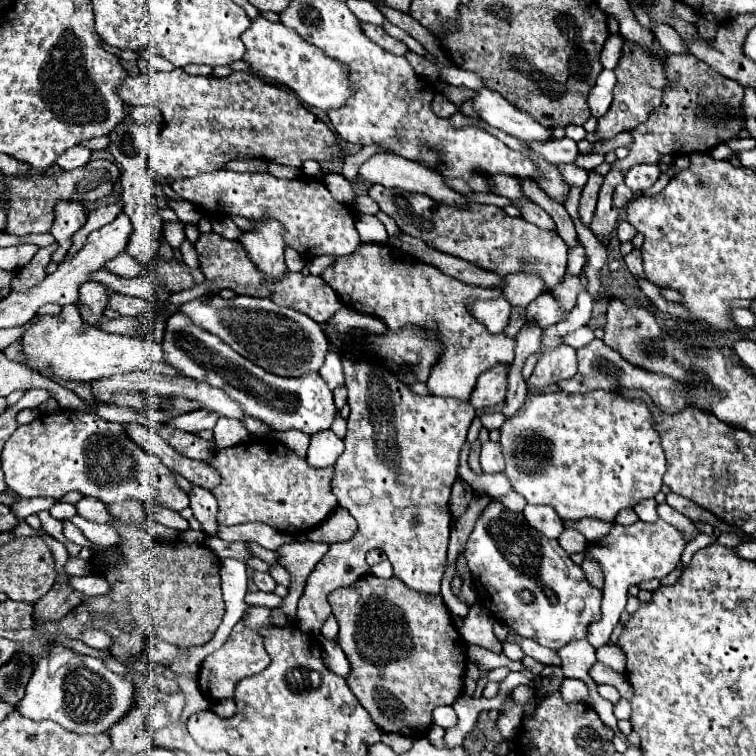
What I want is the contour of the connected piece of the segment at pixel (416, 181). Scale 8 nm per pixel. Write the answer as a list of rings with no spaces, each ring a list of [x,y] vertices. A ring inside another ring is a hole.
[[[380,152],[380,154],[374,154],[372,158],[368,158],[364,164],[360,164],[358,168],[358,174],[360,178],[364,178],[366,182],[370,184],[382,184],[382,186],[388,186],[388,188],[400,188],[400,190],[410,190],[410,192],[420,192],[420,194],[426,194],[430,198],[436,198],[438,202],[446,202],[446,204],[452,204],[452,206],[462,206],[462,204],[468,204],[468,200],[450,190],[442,176],[436,174],[434,170],[428,170],[426,166],[418,164],[418,162],[412,162],[408,158],[400,158],[392,152]]]

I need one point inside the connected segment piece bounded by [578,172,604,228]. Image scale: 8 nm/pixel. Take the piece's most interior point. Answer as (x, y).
(587, 205)

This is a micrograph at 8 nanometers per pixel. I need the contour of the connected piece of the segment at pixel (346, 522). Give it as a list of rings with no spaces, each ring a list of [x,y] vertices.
[[[338,506],[322,524],[318,524],[308,532],[308,538],[314,542],[328,542],[328,544],[350,540],[356,534],[356,520],[346,512],[348,510]]]

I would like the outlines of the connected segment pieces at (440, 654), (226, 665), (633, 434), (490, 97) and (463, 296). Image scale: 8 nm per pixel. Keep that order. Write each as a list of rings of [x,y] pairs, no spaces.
[[[366,574],[364,578],[356,580],[352,586],[346,586],[346,588],[340,588],[340,590],[334,590],[332,594],[328,594],[328,602],[332,606],[332,614],[334,618],[338,620],[340,624],[340,632],[338,632],[338,646],[344,650],[350,666],[352,666],[352,674],[350,678],[346,680],[350,690],[354,692],[354,696],[360,700],[360,704],[370,712],[374,724],[382,730],[382,732],[396,732],[396,734],[404,734],[404,736],[410,736],[410,738],[420,738],[420,736],[426,736],[426,728],[430,726],[432,722],[432,710],[436,706],[442,706],[442,704],[452,704],[460,694],[462,694],[462,678],[464,678],[464,668],[466,668],[466,642],[462,640],[460,632],[456,630],[456,626],[452,624],[452,618],[450,618],[450,612],[448,608],[444,606],[442,598],[440,596],[432,596],[432,594],[424,594],[424,592],[416,592],[416,590],[410,590],[406,588],[398,578],[378,578],[374,574]]]
[[[238,622],[232,630],[232,634],[228,636],[228,640],[222,644],[220,650],[216,650],[214,654],[206,656],[206,660],[200,664],[200,672],[198,672],[198,686],[202,690],[202,694],[214,704],[226,698],[234,698],[234,690],[238,686],[238,682],[242,678],[254,676],[258,672],[262,672],[264,668],[268,668],[270,664],[270,656],[264,650],[262,638],[252,632],[250,628],[246,628],[242,622]]]
[[[592,390],[584,394],[566,394],[566,392],[550,392],[550,394],[538,394],[538,396],[528,396],[524,406],[520,406],[518,414],[508,418],[502,428],[500,428],[500,444],[502,444],[502,454],[504,454],[504,474],[508,476],[512,488],[526,498],[528,504],[548,504],[556,510],[556,514],[562,520],[582,520],[582,518],[598,518],[604,522],[614,522],[616,514],[624,508],[634,508],[638,502],[646,498],[654,498],[660,492],[662,486],[662,476],[666,472],[666,458],[664,450],[660,446],[660,436],[652,428],[652,414],[646,408],[644,402],[640,400],[626,400],[616,392],[606,392],[606,390]]]
[[[480,88],[472,96],[474,112],[486,120],[490,126],[500,128],[502,132],[518,138],[518,140],[548,140],[552,138],[552,130],[542,128],[530,114],[512,106],[500,94]]]
[[[360,244],[354,254],[338,258],[332,266],[328,266],[322,278],[340,296],[344,306],[382,318],[392,330],[398,330],[404,324],[426,326],[444,342],[444,354],[432,368],[432,378],[426,382],[432,396],[468,402],[482,372],[494,368],[496,364],[512,364],[514,338],[490,334],[486,326],[476,322],[466,310],[470,298],[502,296],[496,288],[468,286],[460,280],[448,278],[440,270],[420,264],[420,260],[394,248],[392,244]]]

